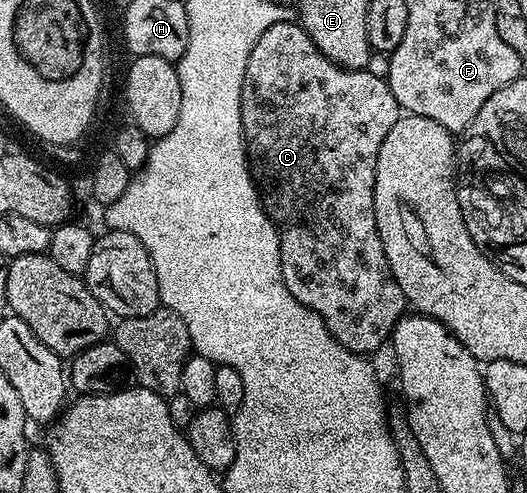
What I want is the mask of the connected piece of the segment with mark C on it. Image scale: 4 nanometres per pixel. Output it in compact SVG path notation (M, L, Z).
M283 20L266 30L258 42L254 42L254 50L250 50L250 58L246 62L246 74L242 82L242 126L244 127L244 142L252 179L260 194L260 203L264 205L264 213L271 218L280 234L280 261L282 262L282 278L286 282L286 290L302 302L310 310L314 310L326 322L326 330L339 344L346 346L351 352L369 354L389 343L392 331L401 316L406 312L406 301L402 294L402 286L394 282L394 274L390 274L390 266L386 262L386 250L382 250L382 238L378 234L378 222L374 214L374 182L378 166L378 150L382 150L382 142L386 142L386 134L390 134L390 126L398 122L402 115L400 103L394 98L387 79L375 77L365 70L341 68L339 64L326 58L314 46L310 34L299 22Z

